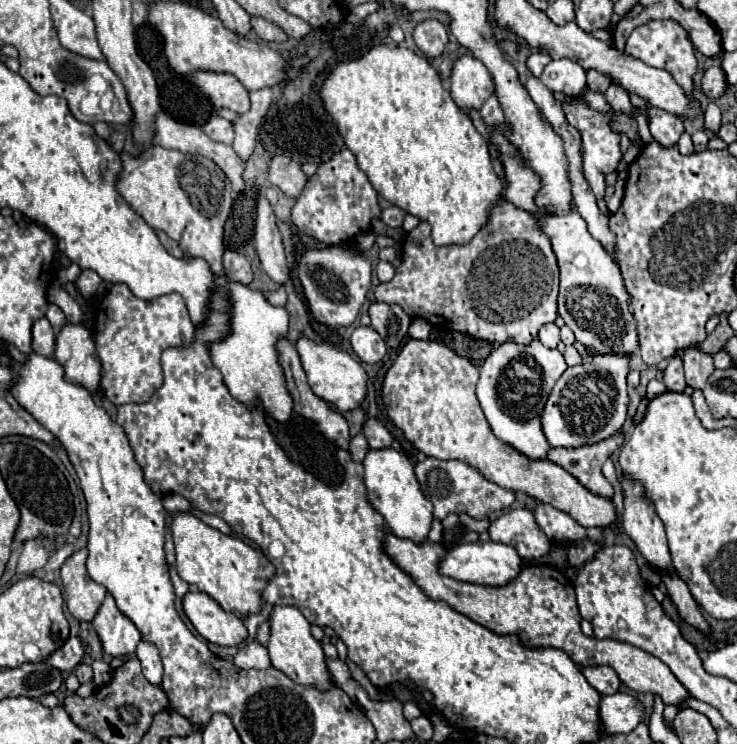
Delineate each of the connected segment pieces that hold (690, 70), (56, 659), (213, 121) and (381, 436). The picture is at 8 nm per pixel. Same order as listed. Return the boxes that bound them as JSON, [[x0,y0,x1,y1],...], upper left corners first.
[[624,20,696,94],[46,636,84,672],[202,114,234,144],[362,418,392,448]]

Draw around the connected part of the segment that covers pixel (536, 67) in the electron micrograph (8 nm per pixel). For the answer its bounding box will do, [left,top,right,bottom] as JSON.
[526,52,552,78]

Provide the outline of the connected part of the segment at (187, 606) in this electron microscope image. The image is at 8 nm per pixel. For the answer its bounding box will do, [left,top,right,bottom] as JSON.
[184,592,248,646]

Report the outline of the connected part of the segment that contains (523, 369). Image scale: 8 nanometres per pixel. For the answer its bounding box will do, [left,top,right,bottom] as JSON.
[476,338,564,460]

